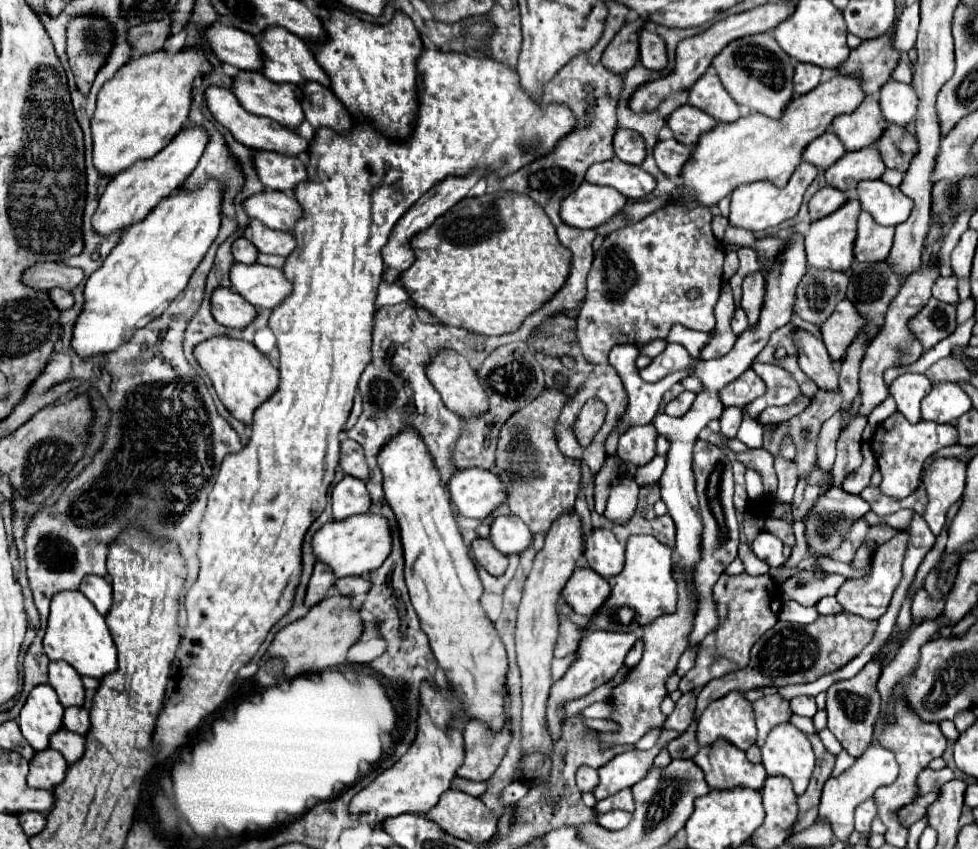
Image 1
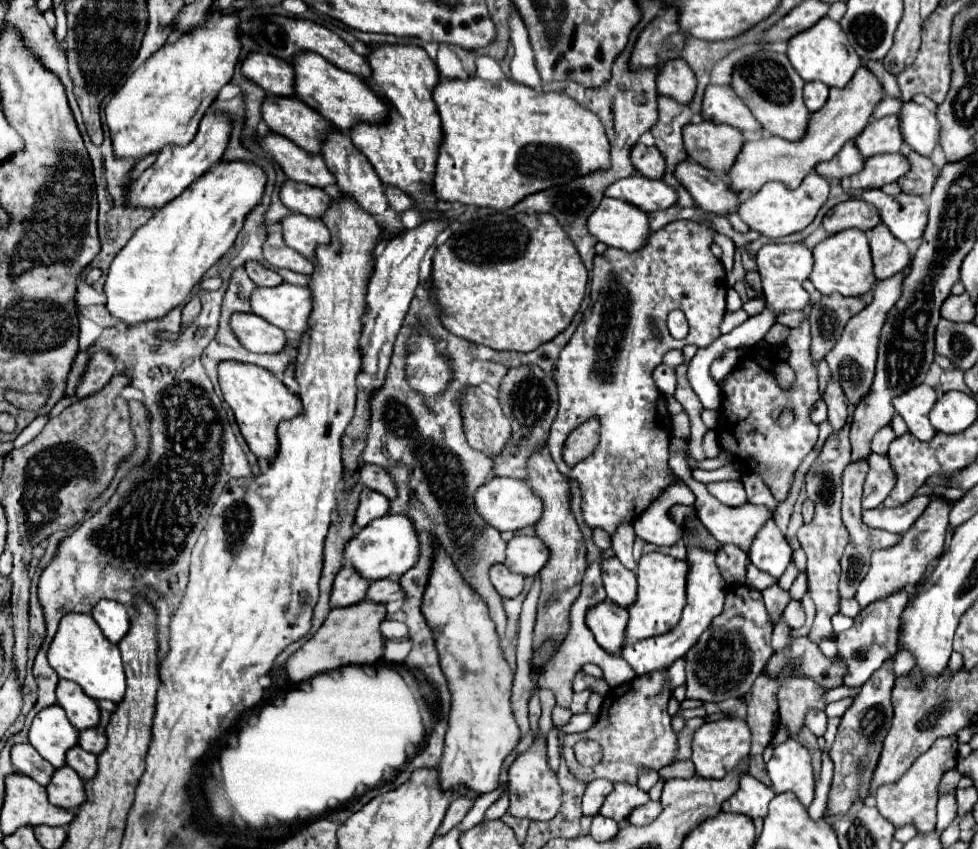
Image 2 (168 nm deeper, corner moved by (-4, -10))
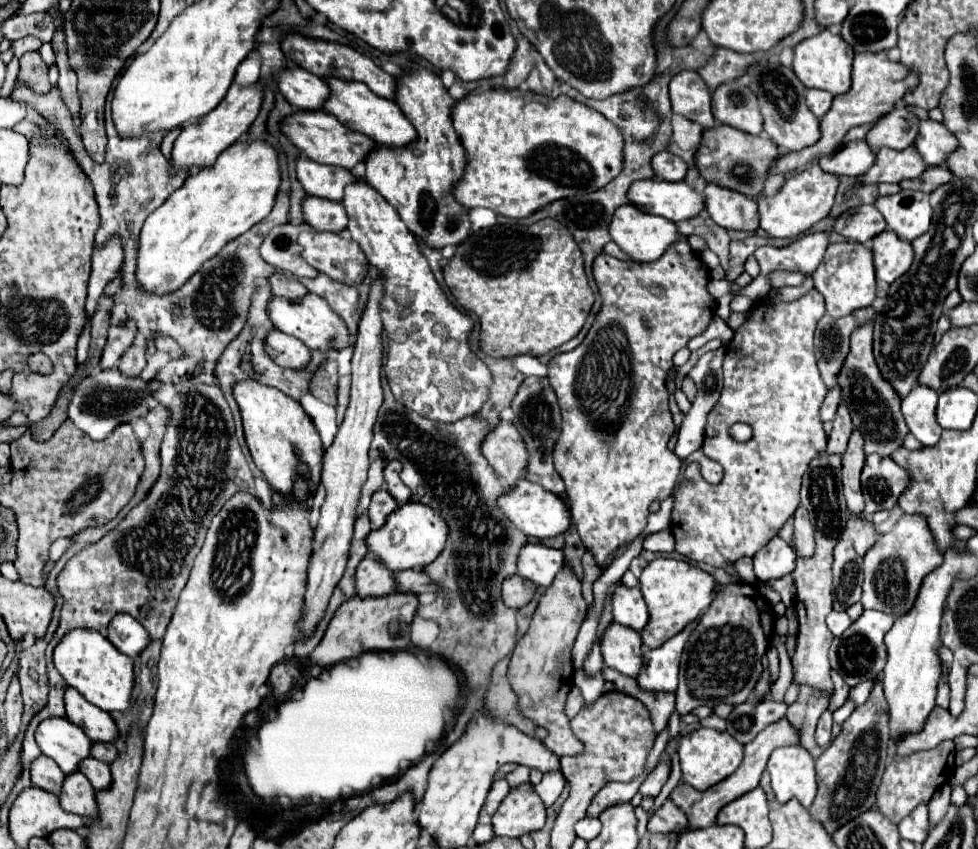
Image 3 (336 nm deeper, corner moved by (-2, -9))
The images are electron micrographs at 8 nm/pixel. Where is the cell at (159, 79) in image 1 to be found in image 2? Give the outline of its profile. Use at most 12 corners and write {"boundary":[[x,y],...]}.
{"boundary":[[238,17],[162,45],[116,91],[120,157],[186,145],[240,57]]}

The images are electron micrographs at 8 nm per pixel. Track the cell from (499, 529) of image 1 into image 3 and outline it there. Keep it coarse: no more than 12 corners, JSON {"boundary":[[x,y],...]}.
{"boundary":[[526,544],[518,574],[550,586],[564,566],[564,552]]}

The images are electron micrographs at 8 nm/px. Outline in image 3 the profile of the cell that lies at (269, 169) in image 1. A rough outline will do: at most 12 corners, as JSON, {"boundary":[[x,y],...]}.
{"boundary":[[318,196],[302,200],[314,230],[338,232],[348,222],[340,202]]}

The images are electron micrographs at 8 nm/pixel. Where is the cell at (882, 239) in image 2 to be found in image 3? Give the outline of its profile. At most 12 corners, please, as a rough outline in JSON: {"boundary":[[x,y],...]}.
{"boundary":[[892,230],[872,238],[876,278],[892,284],[912,264]]}

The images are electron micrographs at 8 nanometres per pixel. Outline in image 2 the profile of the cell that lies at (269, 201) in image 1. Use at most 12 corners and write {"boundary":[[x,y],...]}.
{"boundary":[[292,213],[282,221],[288,247],[310,261],[330,243],[320,219]]}

